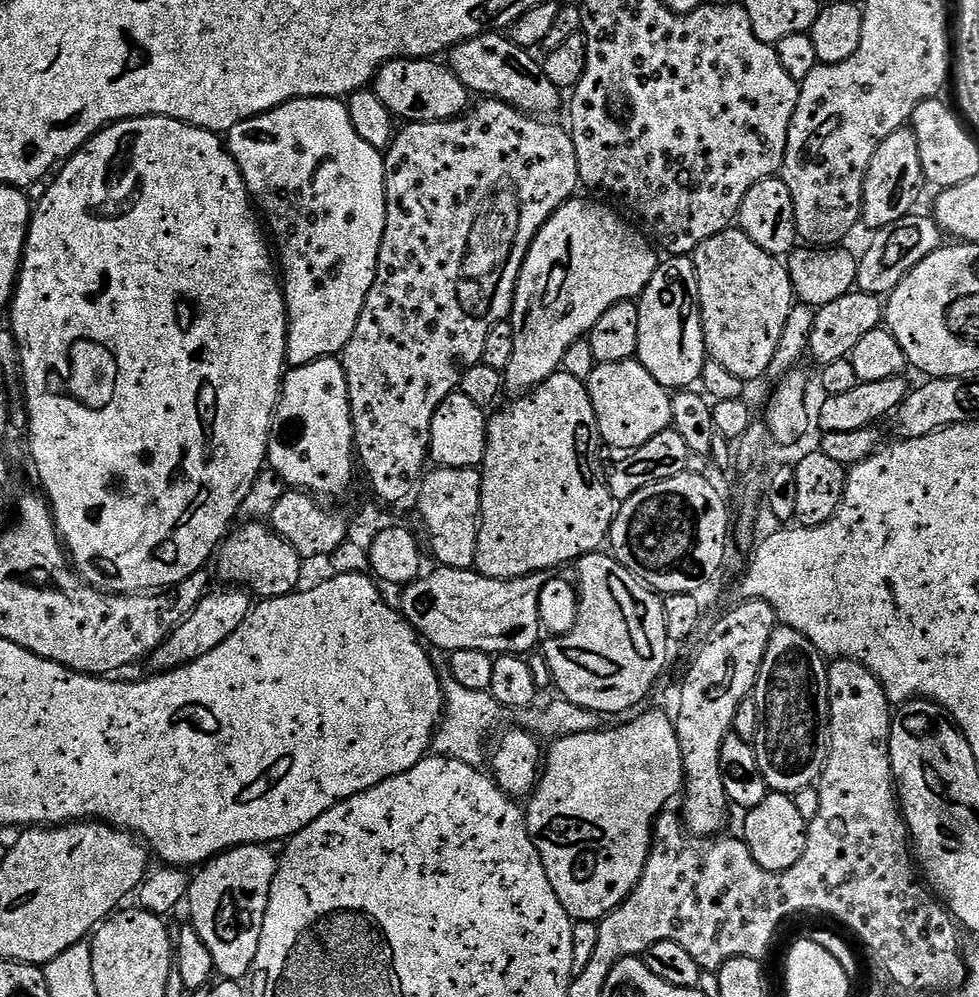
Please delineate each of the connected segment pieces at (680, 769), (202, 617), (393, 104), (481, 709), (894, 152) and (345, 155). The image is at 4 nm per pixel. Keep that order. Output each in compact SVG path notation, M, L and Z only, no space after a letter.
M650 710L642 718L637 718L634 722L624 726L618 726L617 729L606 730L605 732L580 733L553 739L550 746L552 746L552 749L549 752L547 749L542 771L536 781L535 789L527 801L529 804L526 804L528 833L542 858L542 866L546 870L546 878L550 878L550 886L554 886L554 894L558 894L558 902L562 902L562 906L569 916L576 922L599 922L605 916L609 916L636 889L636 883L642 878L648 855L652 853L656 818L671 805L668 803L675 796L677 799L681 795L686 777L684 775L684 762L676 726L671 715L667 716L664 712Z
M225 587L225 592L209 594L204 597L204 601L197 606L194 614L190 614L161 644L152 651L150 663L151 671L156 674L172 672L176 668L182 668L202 658L202 654L210 654L214 646L222 646L242 622L246 622L248 613L254 607L254 600L247 591L237 590L235 587Z
M435 59L392 60L384 64L374 81L374 91L378 98L392 112L393 117L414 124L429 124L453 120L455 116L463 116L470 107L470 93L447 63L436 64Z
M451 676L445 677L442 683L445 713L433 737L433 751L437 755L466 762L472 767L481 767L488 754L486 742L490 734L499 726L502 716L505 716L505 709L489 691L469 690L466 686L459 685Z
M911 127L900 128L887 136L874 150L874 158L870 158L870 170L866 170L864 183L863 223L869 224L872 230L885 228L898 218L913 215L916 203L920 200L920 191L926 188L924 171L922 170L922 154L918 154L918 138Z
M307 96L304 100L291 100L274 110L263 112L261 116L243 120L227 132L226 147L240 167L240 173L248 187L248 195L252 197L255 207L259 209L262 216L262 211L264 211L263 219L266 221L270 236L270 231L272 231L271 239L274 241L274 248L278 253L278 264L282 269L284 300L288 303L287 363L292 368L301 368L315 360L339 357L354 334L354 326L358 326L358 318L362 314L364 303L372 289L372 283L376 281L378 254L382 246L382 234L386 230L384 158L381 149L370 146L370 142L362 142L362 138L358 138L358 130L354 130L354 122L350 122L347 103L343 99L330 96Z

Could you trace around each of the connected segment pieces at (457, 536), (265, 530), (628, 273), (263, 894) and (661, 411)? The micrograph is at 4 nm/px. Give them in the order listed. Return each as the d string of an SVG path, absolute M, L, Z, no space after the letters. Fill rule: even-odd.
M433 467L418 488L420 516L432 539L436 564L446 568L472 568L476 562L480 533L480 478L475 468Z
M248 522L243 526L245 528L238 529L239 527L237 527L223 541L222 547L219 549L220 576L222 579L228 580L224 582L232 586L243 586L249 593L260 598L285 596L297 591L301 587L300 564L302 565L302 558L296 553L294 546L290 546L290 542L273 534L267 523Z
M580 199L568 200L547 220L524 260L510 317L514 330L514 358L510 358L510 366L506 366L502 373L504 387L509 393L530 392L546 382L546 378L561 371L566 350L570 350L574 342L585 339L610 306L640 297L656 273L657 249L643 231L640 233L632 228L610 207Z
M243 844L208 861L191 877L186 899L192 915L190 926L206 942L206 950L214 958L214 969L225 980L243 981L252 971L277 863L271 847Z
M639 359L626 362L597 364L587 378L590 402L596 415L596 430L599 439L604 439L612 448L635 450L646 446L650 438L669 431L673 427L672 399L669 389L661 384L640 365Z

